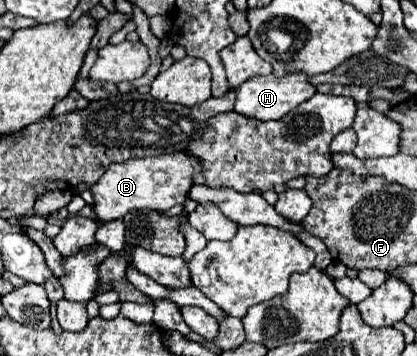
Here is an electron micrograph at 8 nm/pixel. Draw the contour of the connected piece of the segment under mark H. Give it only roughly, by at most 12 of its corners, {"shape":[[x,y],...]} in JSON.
{"shape":[[250,77],[234,111],[280,119],[316,93],[308,77]]}

